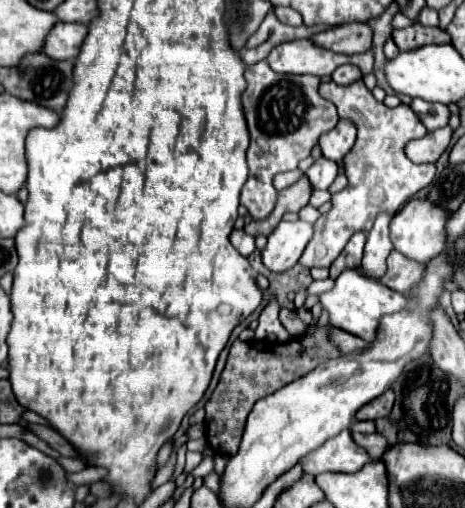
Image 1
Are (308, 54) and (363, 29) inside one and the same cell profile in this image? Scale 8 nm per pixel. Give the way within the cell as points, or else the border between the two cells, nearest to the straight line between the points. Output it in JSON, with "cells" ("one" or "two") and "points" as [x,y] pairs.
{"cells":"two","points":[[310,39],[315,46],[337,54],[362,54],[371,49]]}

